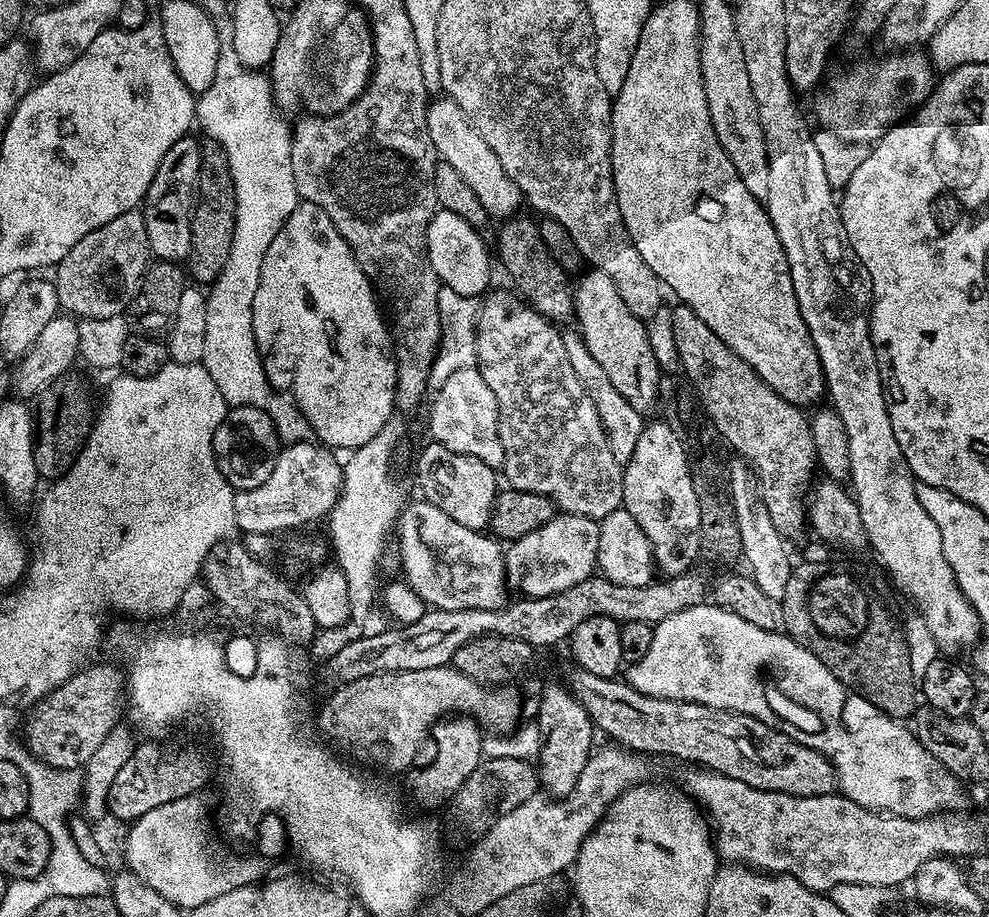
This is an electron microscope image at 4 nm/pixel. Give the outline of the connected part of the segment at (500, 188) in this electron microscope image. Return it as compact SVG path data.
M447 98L436 99L428 105L428 133L436 148L437 157L443 163L454 166L458 174L462 174L462 178L470 185L470 190L478 194L478 202L482 202L489 217L507 218L519 213L522 208L520 191L518 186L514 186L510 174L502 170L502 162L498 162L498 154L494 154L494 150L486 146L486 138L482 138L482 134L474 130L470 118L462 114L462 106L458 106L458 102Z

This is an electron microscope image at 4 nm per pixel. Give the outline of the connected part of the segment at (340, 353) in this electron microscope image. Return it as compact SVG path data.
M307 202L297 203L290 218L286 218L282 230L278 230L274 242L270 242L270 250L266 250L266 258L262 258L262 278L258 278L258 290L254 293L254 338L264 363L266 378L272 383L273 388L287 390L290 393L292 399L302 410L306 422L310 422L313 437L321 445L332 450L337 450L336 448L353 450L365 446L366 442L370 442L379 431L390 424L392 412L397 411L394 336L371 282L366 278L362 266L358 266L350 246L342 238L342 234L338 234L326 210Z

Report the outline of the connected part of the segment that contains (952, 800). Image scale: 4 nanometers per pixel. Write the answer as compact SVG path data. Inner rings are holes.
M703 602L670 614L653 627L652 633L654 642L650 642L650 651L637 664L627 669L626 680L634 690L650 698L694 702L758 718L766 726L794 738L794 742L821 752L836 771L836 782L842 795L871 812L883 812L885 816L898 818L926 818L951 813L959 809L956 807L963 802L963 794L956 792L956 777L951 776L920 745L920 740L911 727L893 720L891 716L878 710L878 706L866 702L866 698L850 694L847 686L838 682L836 675L817 656L810 654L806 646L794 642L794 638L783 631L767 632L762 630L762 626L746 622L746 618L738 618L738 614L730 614L730 610L722 610L717 604ZM762 670L770 670L786 699L808 709L804 724L796 724L794 717L783 716L771 708L760 676Z

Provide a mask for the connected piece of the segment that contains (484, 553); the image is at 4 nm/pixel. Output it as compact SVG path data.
M414 500L403 505L403 511L394 525L394 536L400 539L400 568L408 579L405 580L407 587L412 588L429 609L446 611L503 608L509 599L507 596L510 595L510 589L504 575L505 549L501 541L483 531L475 532L461 526L454 522L454 518L450 518L450 514L442 514L442 510L438 510L438 506L434 506L429 500Z

